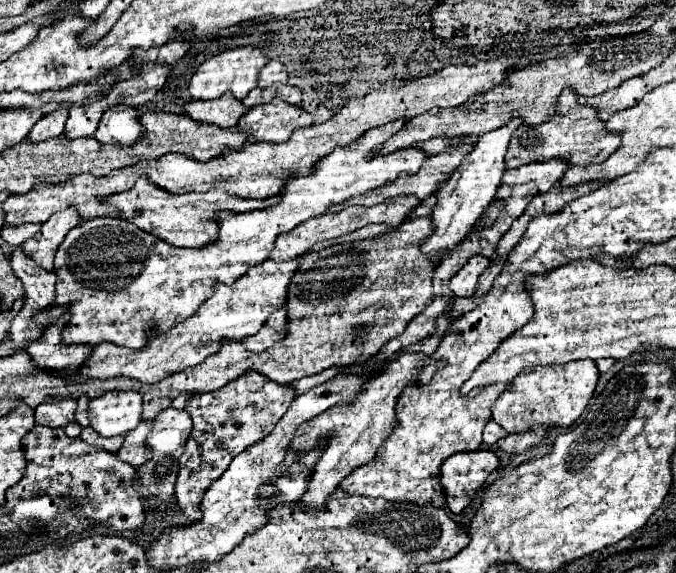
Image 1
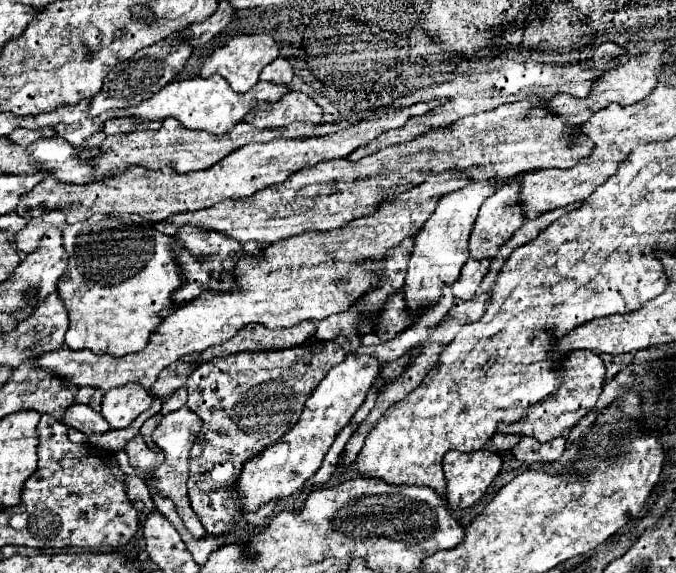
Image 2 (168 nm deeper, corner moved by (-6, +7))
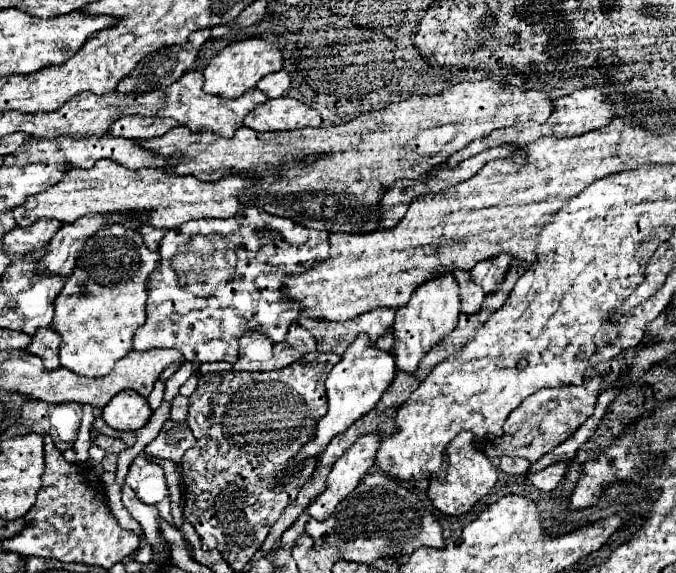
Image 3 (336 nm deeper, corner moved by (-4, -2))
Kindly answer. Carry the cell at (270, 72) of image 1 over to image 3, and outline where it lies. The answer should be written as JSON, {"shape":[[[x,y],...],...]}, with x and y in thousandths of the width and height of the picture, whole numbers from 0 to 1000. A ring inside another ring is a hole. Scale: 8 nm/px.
{"shape":[[[419,120],[401,127],[398,134],[389,134],[389,138],[380,145],[380,152],[383,152],[398,173],[401,173],[401,169],[419,169],[419,166],[425,162],[428,148],[430,148],[430,138],[428,138],[425,124],[419,124]]]}

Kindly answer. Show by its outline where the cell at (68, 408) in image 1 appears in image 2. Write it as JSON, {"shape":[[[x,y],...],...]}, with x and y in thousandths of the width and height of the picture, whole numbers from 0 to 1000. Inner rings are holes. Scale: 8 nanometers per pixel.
{"shape":[[[108,705],[105,712],[99,712],[93,736],[129,761],[132,757],[152,757],[152,754],[164,750],[158,733],[146,719],[135,716],[132,709],[123,709],[123,705]]]}

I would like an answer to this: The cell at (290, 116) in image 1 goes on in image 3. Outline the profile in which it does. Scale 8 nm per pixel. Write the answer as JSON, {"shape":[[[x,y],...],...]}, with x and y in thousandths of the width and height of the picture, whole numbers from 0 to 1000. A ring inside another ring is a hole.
{"shape":[[[430,169],[398,173],[362,204],[362,222],[374,229],[430,229],[472,218],[475,201],[457,183]]]}

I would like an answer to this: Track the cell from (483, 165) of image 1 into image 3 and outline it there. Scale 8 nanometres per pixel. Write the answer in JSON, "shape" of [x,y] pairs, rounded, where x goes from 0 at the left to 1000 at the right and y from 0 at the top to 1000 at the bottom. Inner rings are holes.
{"shape":[[[667,473],[623,494],[611,508],[605,529],[590,536],[587,550],[584,550],[581,616],[584,616],[587,644],[611,651],[617,644],[617,634],[623,630],[623,620],[629,620],[629,613],[635,613],[635,606],[641,606],[641,599],[649,599],[658,585],[664,585],[670,578],[670,571],[676,567],[679,536],[682,536],[679,494]]]}

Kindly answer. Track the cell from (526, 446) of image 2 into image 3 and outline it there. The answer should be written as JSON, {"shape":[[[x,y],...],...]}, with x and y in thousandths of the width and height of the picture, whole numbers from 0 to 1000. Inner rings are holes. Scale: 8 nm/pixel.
{"shape":[[[818,808],[794,825],[780,825],[777,836],[780,836],[780,843],[791,846],[800,857],[818,857],[824,850],[824,843],[833,836],[833,825],[836,825],[836,812]]]}

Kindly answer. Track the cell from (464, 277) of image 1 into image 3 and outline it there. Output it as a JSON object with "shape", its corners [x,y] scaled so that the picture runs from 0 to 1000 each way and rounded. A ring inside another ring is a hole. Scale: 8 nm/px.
{"shape":[[[673,469],[670,476],[682,497],[682,546],[706,546],[712,539],[712,529],[717,518],[714,504],[706,494],[700,494],[694,473]]]}

